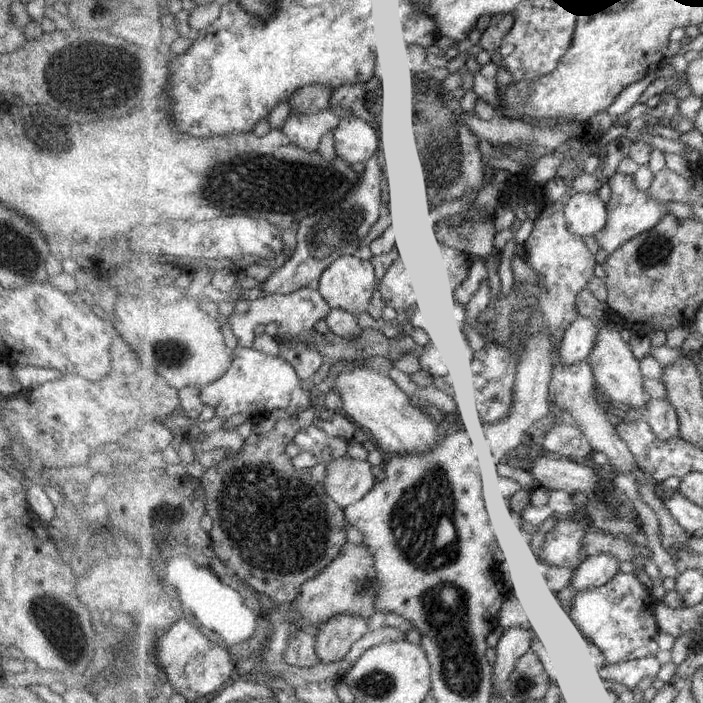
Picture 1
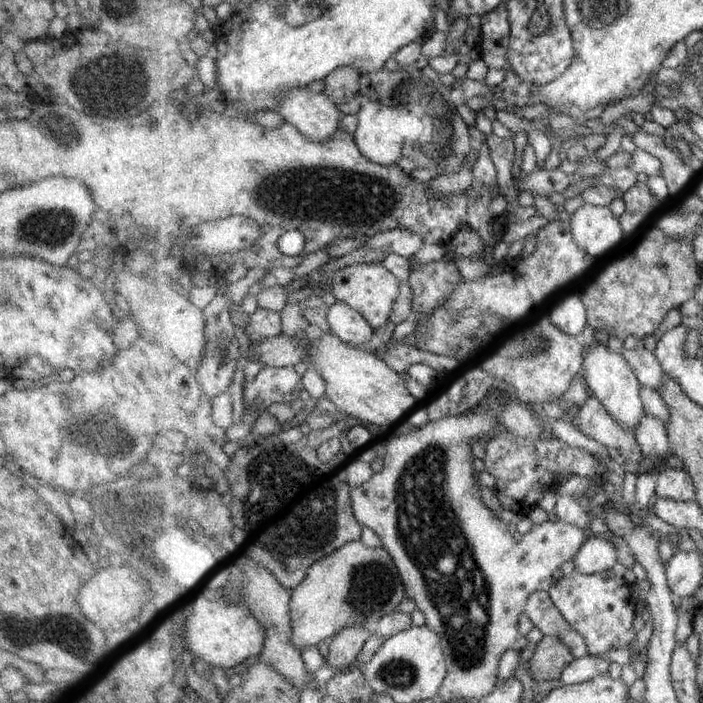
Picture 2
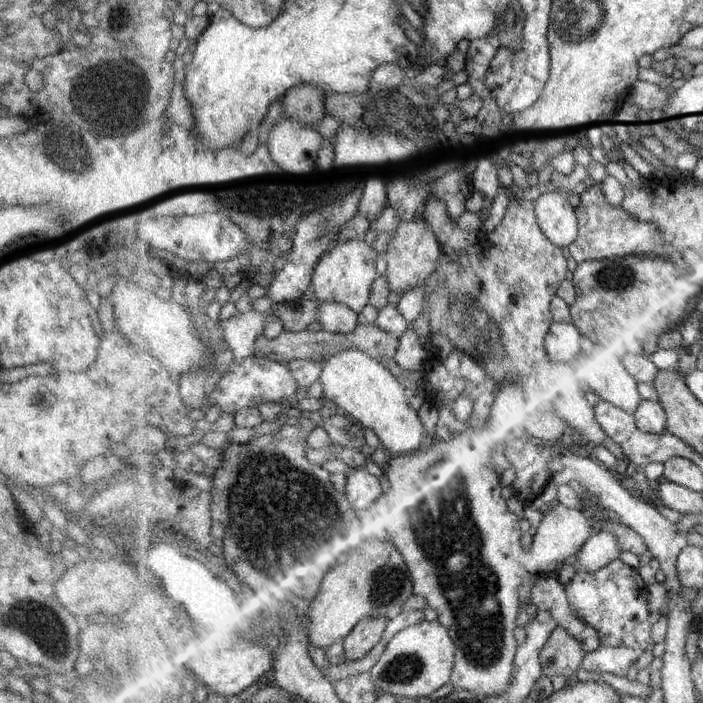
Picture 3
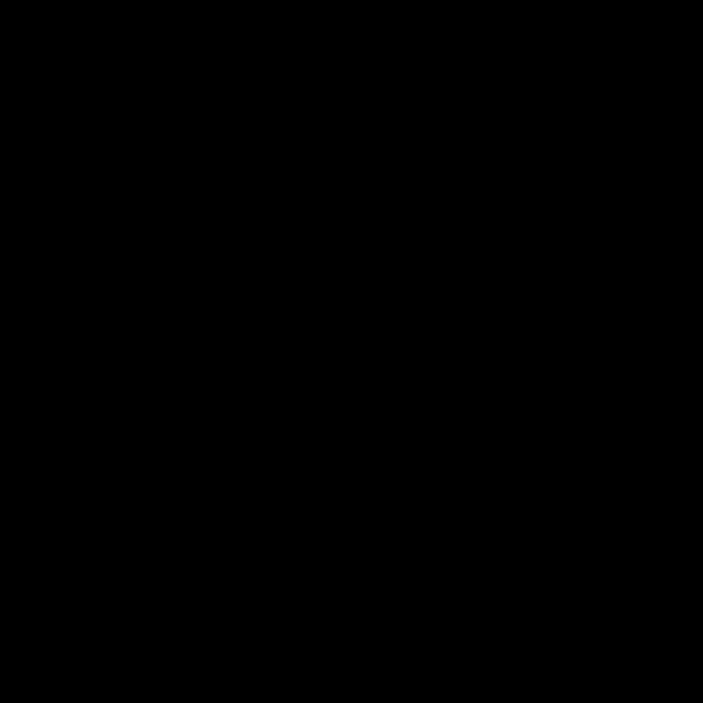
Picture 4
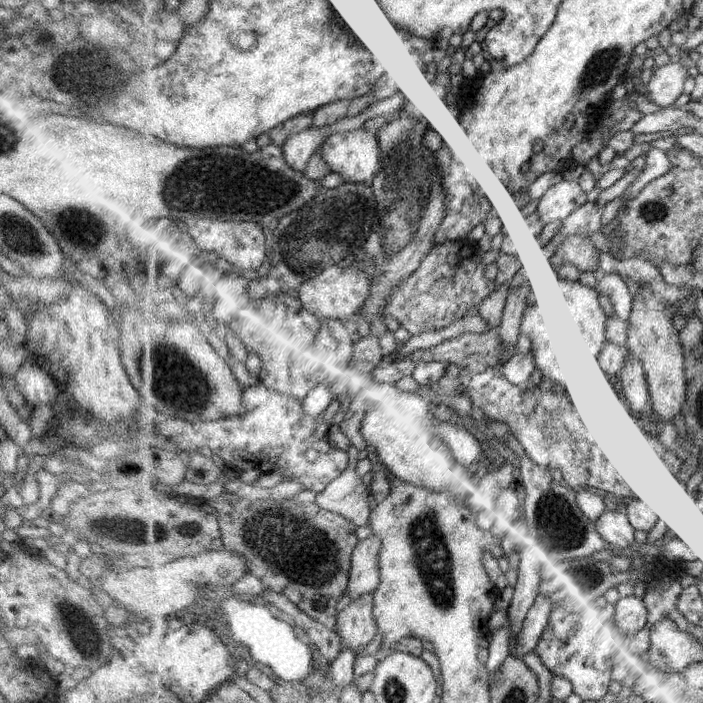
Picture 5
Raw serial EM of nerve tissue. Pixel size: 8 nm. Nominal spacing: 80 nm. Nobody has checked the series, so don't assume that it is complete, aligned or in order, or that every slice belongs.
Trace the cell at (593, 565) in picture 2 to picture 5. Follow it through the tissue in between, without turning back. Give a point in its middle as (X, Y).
(536, 622)

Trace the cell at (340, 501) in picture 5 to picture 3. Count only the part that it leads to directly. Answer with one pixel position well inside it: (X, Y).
(362, 488)

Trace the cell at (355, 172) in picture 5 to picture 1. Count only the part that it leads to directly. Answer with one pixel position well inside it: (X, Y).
(356, 141)

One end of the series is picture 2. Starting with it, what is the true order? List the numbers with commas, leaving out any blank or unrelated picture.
2, 3, 1, 5

